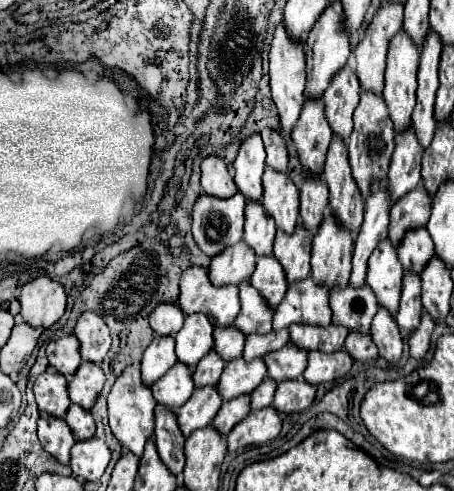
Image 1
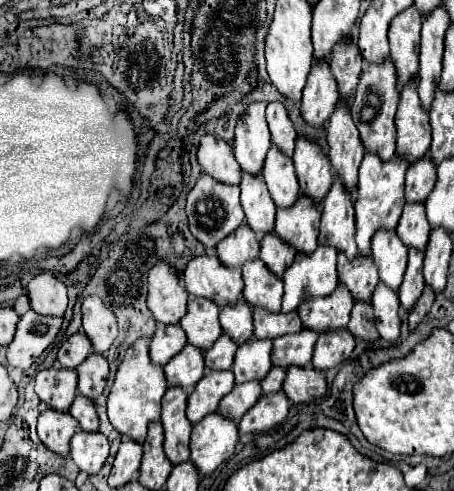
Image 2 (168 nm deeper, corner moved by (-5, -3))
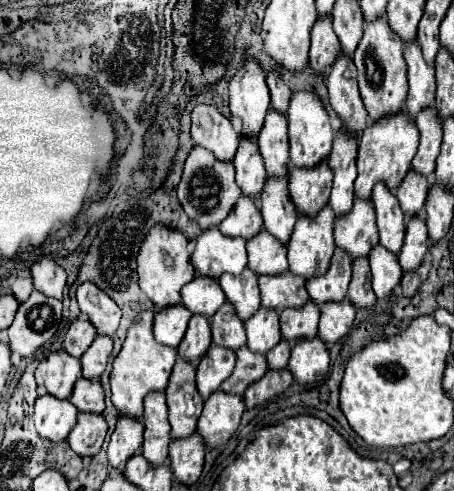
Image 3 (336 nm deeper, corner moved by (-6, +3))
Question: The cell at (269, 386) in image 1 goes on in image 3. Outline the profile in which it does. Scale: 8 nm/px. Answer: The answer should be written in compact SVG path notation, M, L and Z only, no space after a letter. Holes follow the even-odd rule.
M280 340L276 344L276 348L272 348L272 352L268 352L266 360L268 360L268 370L280 370L286 368L288 360L290 360L290 344L284 344L284 340Z

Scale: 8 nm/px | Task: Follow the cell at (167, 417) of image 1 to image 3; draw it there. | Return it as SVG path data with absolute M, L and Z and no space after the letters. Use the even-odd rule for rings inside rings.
M176 360L166 388L166 402L172 426L172 438L188 438L196 432L196 420L202 412L202 396L196 390L196 368Z

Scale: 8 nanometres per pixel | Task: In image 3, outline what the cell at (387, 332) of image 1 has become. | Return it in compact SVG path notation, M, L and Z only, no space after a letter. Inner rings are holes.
M374 248L370 256L370 266L372 266L372 288L378 300L390 302L394 286L400 284L402 280L402 268L398 264L398 258L392 256L386 248Z

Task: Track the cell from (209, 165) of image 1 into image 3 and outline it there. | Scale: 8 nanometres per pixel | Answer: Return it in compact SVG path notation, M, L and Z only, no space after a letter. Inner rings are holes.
M198 104L192 110L192 140L196 146L210 150L220 162L234 162L240 146L240 134L216 108Z

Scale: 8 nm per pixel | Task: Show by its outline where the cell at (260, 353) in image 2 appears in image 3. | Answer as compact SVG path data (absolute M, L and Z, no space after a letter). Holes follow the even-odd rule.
M260 308L256 312L256 316L252 316L244 322L244 328L246 328L246 336L248 336L246 346L258 354L270 352L282 340L280 326L278 326L278 312L268 312L268 310Z

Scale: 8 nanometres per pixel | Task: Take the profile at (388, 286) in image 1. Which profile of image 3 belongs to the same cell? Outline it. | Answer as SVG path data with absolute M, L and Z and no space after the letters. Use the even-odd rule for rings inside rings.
M378 184L372 190L372 202L376 210L376 226L380 234L380 244L390 250L392 254L400 254L400 248L404 244L404 214L400 212L400 204L392 192L384 188L384 184Z

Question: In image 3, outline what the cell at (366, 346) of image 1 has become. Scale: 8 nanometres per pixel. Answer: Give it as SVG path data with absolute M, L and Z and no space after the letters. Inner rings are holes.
M356 260L354 272L352 272L352 282L348 290L348 298L356 308L374 308L376 296L372 292L370 284L370 264L366 260Z

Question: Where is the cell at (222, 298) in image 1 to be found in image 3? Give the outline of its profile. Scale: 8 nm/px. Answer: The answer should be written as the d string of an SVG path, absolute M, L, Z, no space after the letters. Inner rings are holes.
M212 228L212 232L202 232L198 236L190 260L196 274L206 278L220 278L224 272L240 276L248 262L246 242L230 240L228 236L222 236L218 228Z

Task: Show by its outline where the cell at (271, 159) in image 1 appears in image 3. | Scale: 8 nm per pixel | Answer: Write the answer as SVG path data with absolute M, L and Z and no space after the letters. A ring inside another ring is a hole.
M270 72L266 76L266 82L268 82L268 88L270 88L270 96L272 96L272 108L276 112L286 114L288 112L288 106L290 106L292 92L288 90L288 86L274 72Z

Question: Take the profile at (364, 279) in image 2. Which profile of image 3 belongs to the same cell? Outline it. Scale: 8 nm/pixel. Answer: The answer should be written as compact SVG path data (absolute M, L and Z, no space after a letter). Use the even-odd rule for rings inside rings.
M354 200L352 212L348 216L336 218L334 238L336 246L348 252L352 260L368 258L370 250L378 244L372 202L360 204L360 200Z

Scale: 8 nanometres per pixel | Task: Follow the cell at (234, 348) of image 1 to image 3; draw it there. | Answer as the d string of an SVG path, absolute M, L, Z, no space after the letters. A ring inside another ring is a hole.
M244 270L244 276L220 276L220 286L226 294L226 300L234 306L236 316L246 322L254 312L260 310L260 290L258 278Z

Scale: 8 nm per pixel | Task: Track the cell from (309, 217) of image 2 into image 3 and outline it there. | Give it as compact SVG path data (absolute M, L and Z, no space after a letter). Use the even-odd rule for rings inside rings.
M324 164L324 168L316 168L316 172L300 172L300 168L292 168L288 190L296 206L296 214L314 218L328 204L330 186L332 172L328 172L328 164Z

